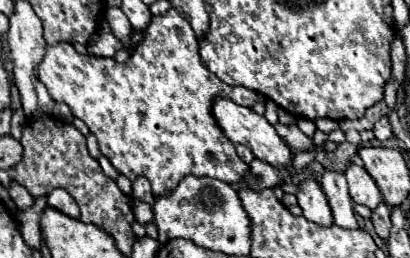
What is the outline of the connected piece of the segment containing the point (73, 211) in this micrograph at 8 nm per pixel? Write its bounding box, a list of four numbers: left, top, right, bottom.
[48,189,80,219]

